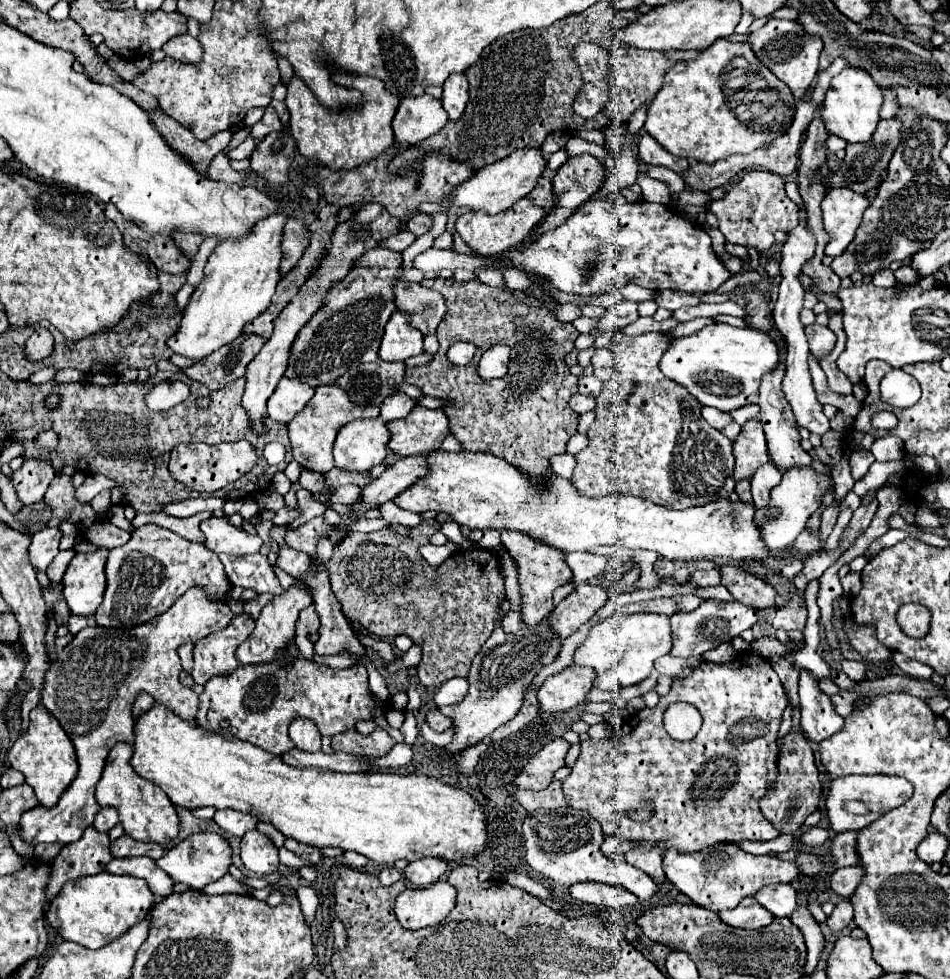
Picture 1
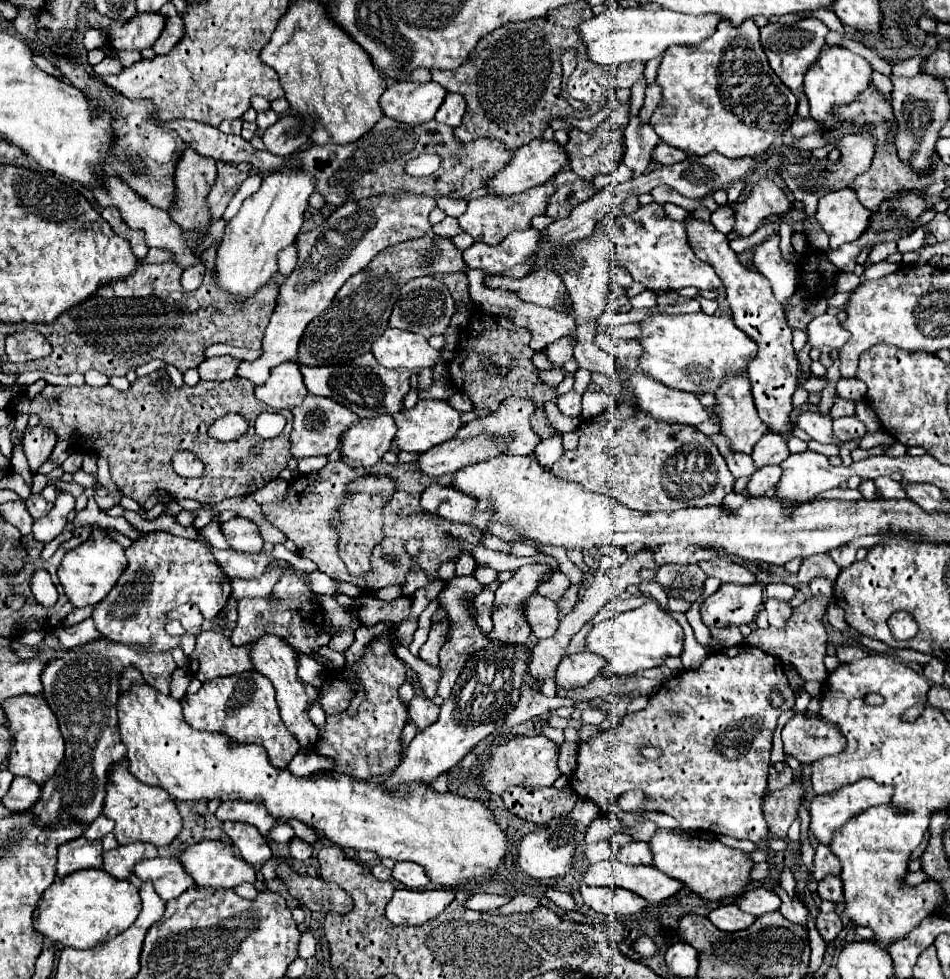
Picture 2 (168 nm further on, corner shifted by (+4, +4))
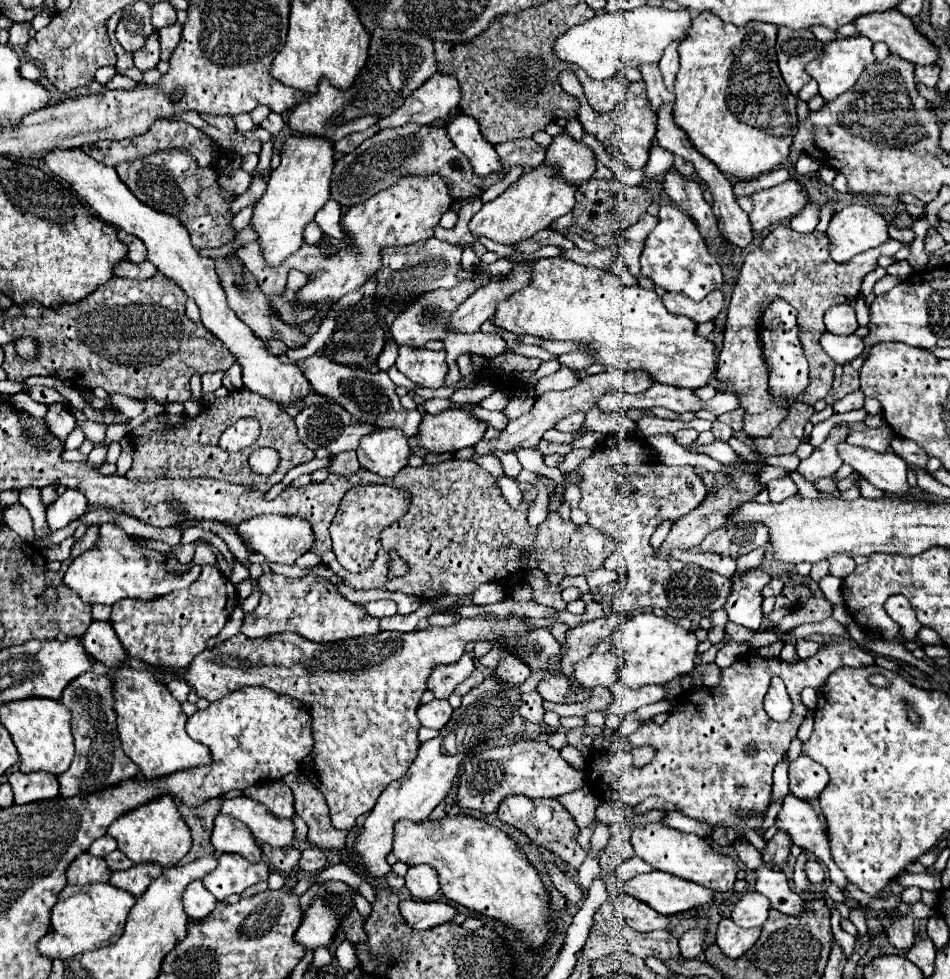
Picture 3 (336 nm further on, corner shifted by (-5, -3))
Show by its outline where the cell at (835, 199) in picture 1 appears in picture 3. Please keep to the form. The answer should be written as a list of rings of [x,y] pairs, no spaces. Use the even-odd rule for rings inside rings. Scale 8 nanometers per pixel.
[[[852,204],[836,212],[826,236],[830,238],[828,252],[838,264],[890,240],[888,220],[864,204]]]

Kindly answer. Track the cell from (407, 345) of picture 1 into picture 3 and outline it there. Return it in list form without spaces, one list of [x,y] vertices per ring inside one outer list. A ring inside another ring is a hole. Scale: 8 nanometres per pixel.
[[[398,346],[398,352],[400,356],[396,360],[396,368],[416,386],[442,388],[446,384],[448,365],[445,350],[420,350],[410,346]]]

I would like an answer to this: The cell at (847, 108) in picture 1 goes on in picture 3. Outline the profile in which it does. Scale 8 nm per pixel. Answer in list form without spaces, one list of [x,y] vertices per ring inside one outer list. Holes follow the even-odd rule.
[[[852,36],[852,38],[836,38],[828,44],[824,44],[824,52],[822,56],[818,56],[816,60],[812,60],[808,66],[806,66],[806,72],[818,82],[820,86],[820,94],[826,102],[834,100],[836,96],[840,96],[842,92],[850,90],[856,80],[860,78],[862,70],[872,64],[876,60],[876,56],[872,54],[872,40],[866,38],[866,36]]]

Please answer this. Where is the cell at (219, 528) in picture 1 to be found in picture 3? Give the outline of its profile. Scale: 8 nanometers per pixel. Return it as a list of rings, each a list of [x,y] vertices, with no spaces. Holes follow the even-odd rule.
[[[258,516],[242,522],[238,530],[254,546],[256,552],[268,558],[268,562],[282,562],[282,564],[296,564],[296,560],[302,554],[312,550],[316,540],[308,520],[302,520],[298,516]]]

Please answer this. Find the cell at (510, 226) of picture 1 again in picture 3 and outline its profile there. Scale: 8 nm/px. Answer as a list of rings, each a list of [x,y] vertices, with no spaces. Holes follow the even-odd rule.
[[[542,162],[538,168],[522,174],[522,178],[512,184],[502,196],[492,202],[486,202],[478,214],[470,220],[470,232],[474,236],[488,236],[500,244],[516,244],[526,238],[532,238],[536,232],[548,228],[554,220],[568,214],[574,208],[576,186],[566,184],[566,180],[554,178],[554,172]]]

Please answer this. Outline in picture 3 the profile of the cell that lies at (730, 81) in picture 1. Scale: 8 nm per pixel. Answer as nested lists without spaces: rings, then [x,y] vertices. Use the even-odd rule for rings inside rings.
[[[702,12],[692,20],[686,38],[680,42],[680,70],[674,84],[674,120],[688,134],[694,148],[710,158],[724,174],[732,174],[740,180],[752,180],[760,174],[772,172],[780,166],[790,152],[792,138],[796,134],[796,96],[790,94],[786,82],[780,76],[776,62],[776,26],[750,22],[742,28],[722,22],[710,12]]]

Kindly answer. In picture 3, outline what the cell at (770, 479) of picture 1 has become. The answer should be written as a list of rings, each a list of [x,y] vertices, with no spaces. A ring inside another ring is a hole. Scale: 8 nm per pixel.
[[[780,478],[780,480],[768,482],[768,492],[770,492],[770,502],[782,502],[782,500],[798,494],[798,488],[792,482],[792,478]]]

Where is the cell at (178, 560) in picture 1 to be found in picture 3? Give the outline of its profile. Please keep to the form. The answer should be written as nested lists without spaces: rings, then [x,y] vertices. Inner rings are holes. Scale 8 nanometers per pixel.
[[[202,566],[198,580],[186,590],[170,592],[156,600],[120,600],[112,606],[110,622],[130,658],[150,666],[186,668],[206,648],[206,642],[220,634],[236,604],[238,592],[228,578],[214,566]]]

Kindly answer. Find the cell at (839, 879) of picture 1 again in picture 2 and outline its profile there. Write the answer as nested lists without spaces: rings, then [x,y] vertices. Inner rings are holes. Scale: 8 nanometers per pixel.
[[[825,875],[821,881],[819,881],[819,897],[821,899],[827,899],[827,901],[833,901],[833,903],[841,903],[843,901],[843,889],[841,889],[841,879],[837,875]]]

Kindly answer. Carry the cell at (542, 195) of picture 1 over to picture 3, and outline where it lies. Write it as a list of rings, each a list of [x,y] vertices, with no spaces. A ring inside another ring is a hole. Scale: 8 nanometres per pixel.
[[[616,178],[610,180],[610,182],[606,182],[606,180],[586,180],[576,190],[576,206],[572,208],[572,212],[558,218],[552,224],[552,230],[564,232],[572,224],[580,226],[582,230],[590,230],[596,236],[616,232],[616,230],[624,230],[624,228],[630,228],[632,224],[636,224],[652,202],[654,202],[654,194],[650,190],[642,188],[642,186],[626,188]],[[626,194],[628,194],[628,210],[626,210]]]

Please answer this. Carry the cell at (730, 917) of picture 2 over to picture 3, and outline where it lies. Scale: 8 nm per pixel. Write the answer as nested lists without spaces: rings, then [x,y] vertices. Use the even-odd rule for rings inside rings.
[[[724,918],[718,924],[716,944],[728,958],[742,958],[758,940],[760,928],[740,928],[730,918]]]

